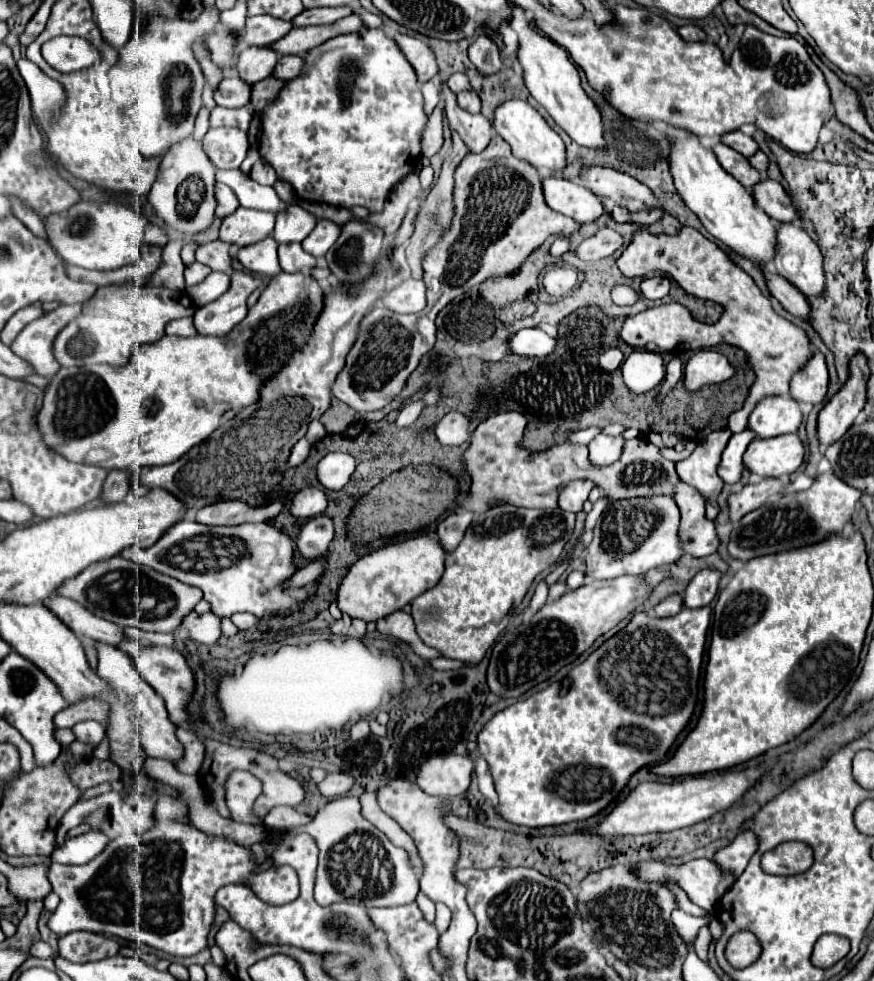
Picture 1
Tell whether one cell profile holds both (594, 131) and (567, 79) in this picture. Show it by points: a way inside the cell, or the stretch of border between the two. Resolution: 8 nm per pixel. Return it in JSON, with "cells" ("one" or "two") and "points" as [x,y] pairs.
{"cells":"one","points":[[586,105]]}

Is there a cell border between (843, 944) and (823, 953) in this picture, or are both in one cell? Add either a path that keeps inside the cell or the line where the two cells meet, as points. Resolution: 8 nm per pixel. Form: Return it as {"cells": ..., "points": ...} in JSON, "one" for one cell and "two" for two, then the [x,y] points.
{"cells":"one","points":[[833,944]]}

